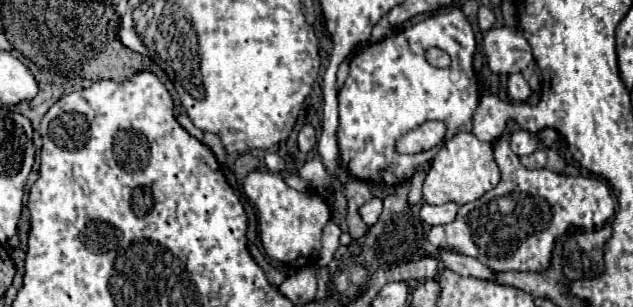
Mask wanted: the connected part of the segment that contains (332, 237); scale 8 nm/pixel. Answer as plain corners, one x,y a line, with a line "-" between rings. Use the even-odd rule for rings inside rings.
328,221
328,225
324,227
324,235
322,235
322,253
320,253
320,261
318,261
320,267
328,265
334,259
334,253
340,247
340,243
338,243
340,233
342,233
340,227
334,221

